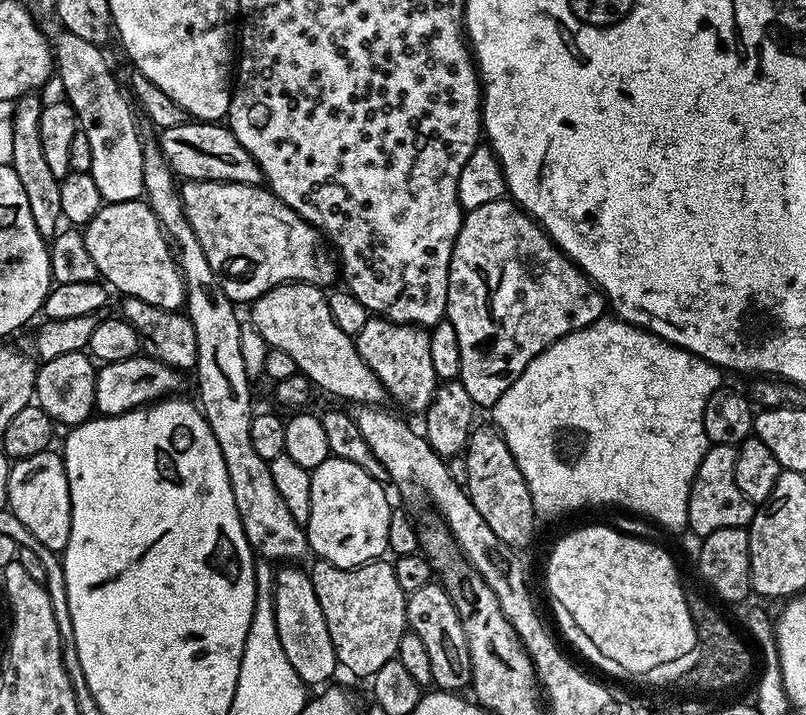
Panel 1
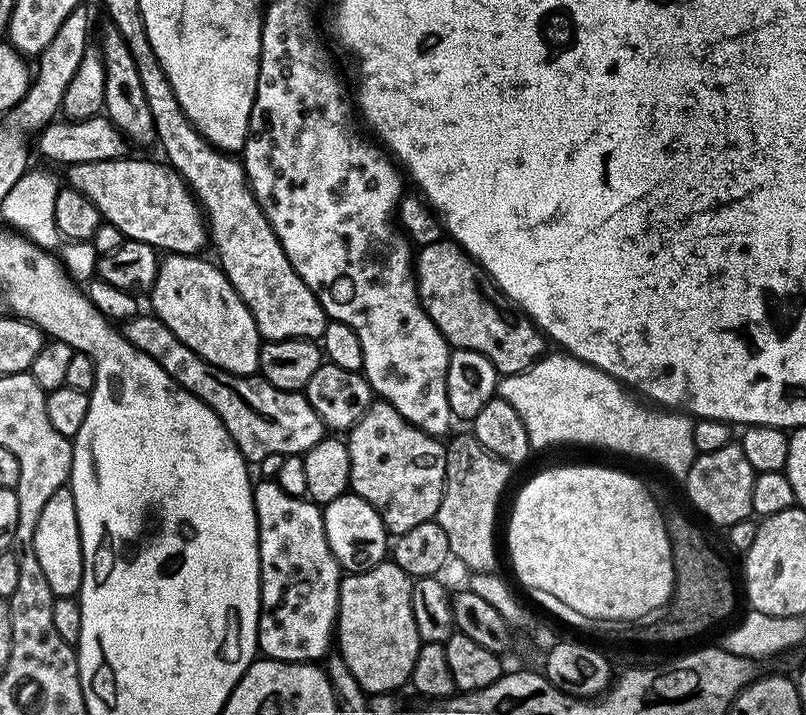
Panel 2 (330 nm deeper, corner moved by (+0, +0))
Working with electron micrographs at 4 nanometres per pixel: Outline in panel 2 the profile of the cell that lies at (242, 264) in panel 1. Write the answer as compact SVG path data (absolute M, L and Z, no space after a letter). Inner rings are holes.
M121 158L82 162L67 169L67 183L86 194L107 223L118 226L125 238L146 242L164 254L195 256L210 244L206 217L188 183L167 163Z

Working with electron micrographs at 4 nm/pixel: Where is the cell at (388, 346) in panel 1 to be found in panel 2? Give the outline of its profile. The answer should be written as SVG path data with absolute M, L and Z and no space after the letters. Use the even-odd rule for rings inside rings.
M373 402L366 414L358 418L358 422L346 436L350 450L350 488L370 506L380 513L382 522L389 533L399 534L418 526L418 522L433 519L442 502L444 479L446 478L446 444L443 439L426 434L418 426L406 422L394 406L383 402Z

